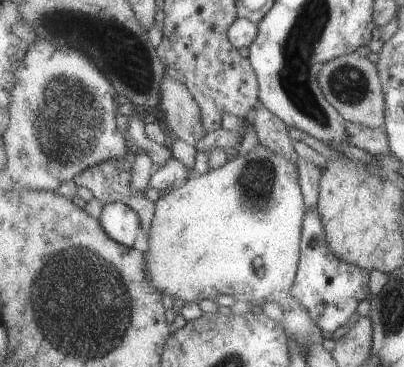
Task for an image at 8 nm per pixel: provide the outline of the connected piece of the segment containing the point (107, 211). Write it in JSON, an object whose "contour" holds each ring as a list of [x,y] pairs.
{"contour":[[[124,202],[105,204],[101,220],[108,233],[116,241],[130,248],[136,245],[140,233],[144,230],[140,213]]]}

